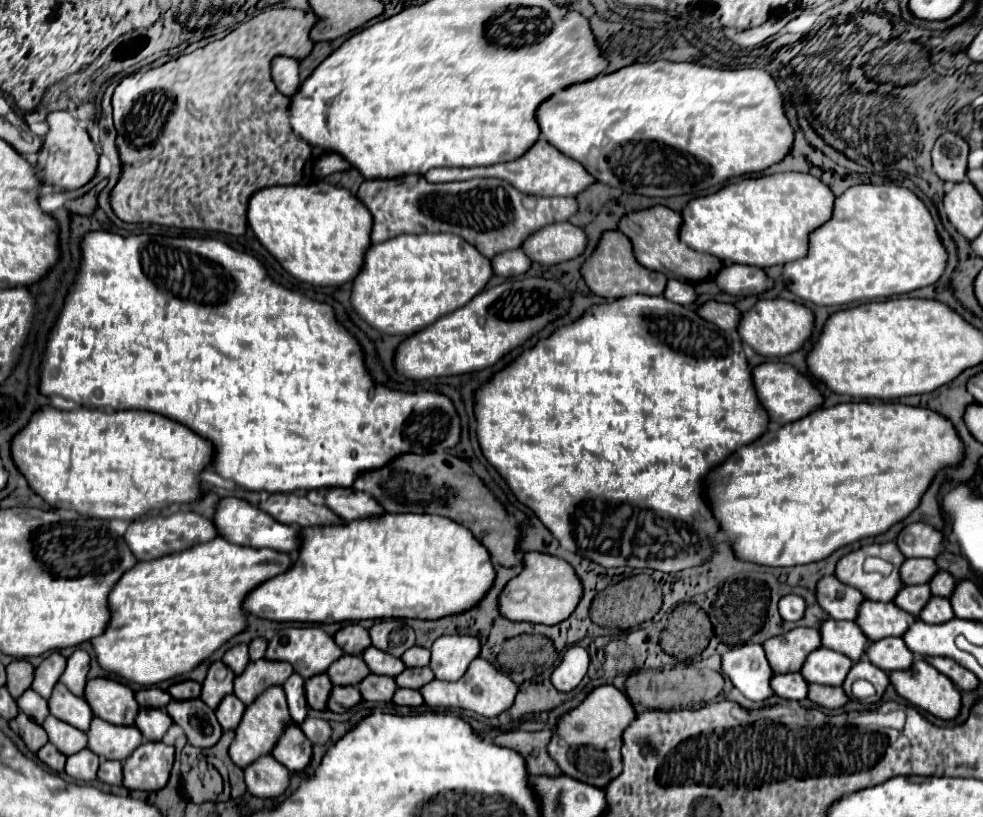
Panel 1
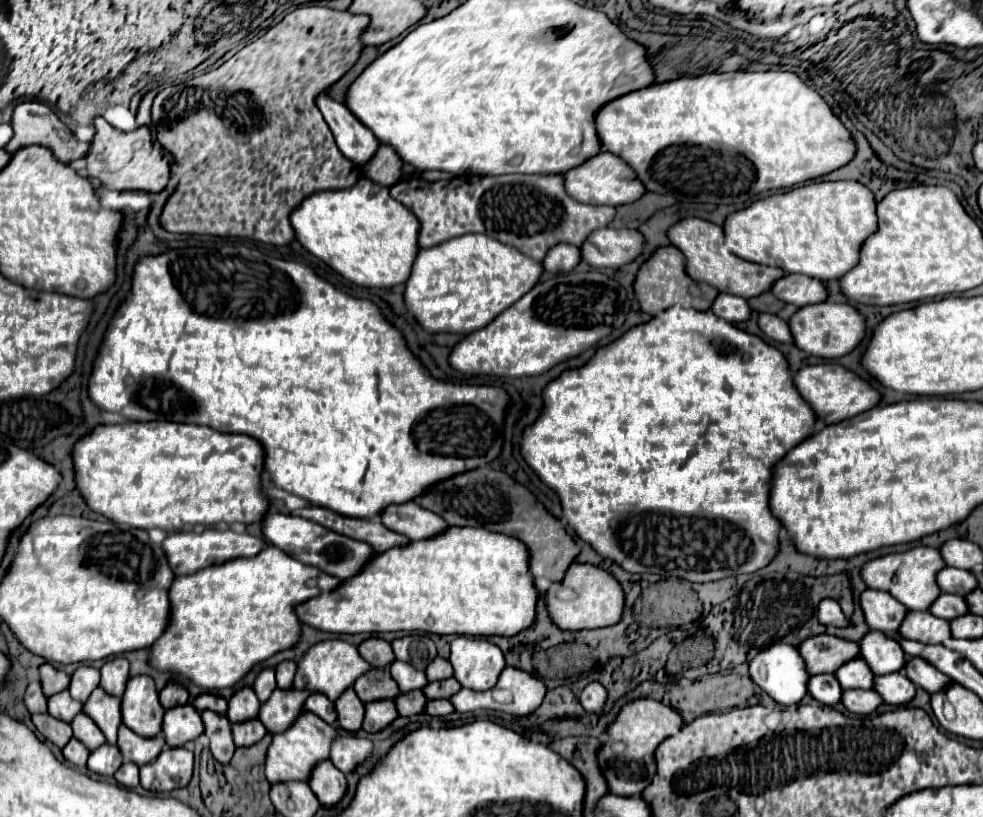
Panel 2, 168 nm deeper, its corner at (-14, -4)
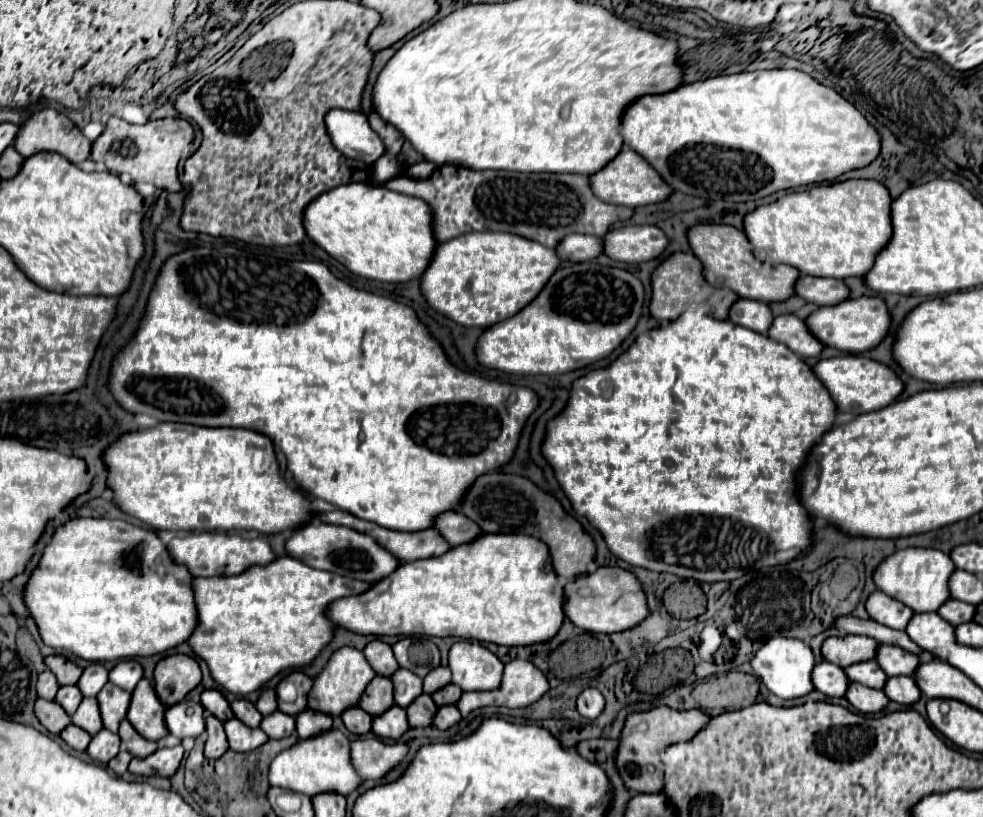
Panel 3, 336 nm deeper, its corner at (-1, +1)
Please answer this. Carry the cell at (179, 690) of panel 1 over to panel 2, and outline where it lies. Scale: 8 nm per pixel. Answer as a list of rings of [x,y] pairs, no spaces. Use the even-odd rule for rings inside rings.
[[[202,693],[200,697],[194,699],[194,707],[198,707],[198,711],[214,711],[218,715],[226,715],[226,699],[218,697],[214,693]]]

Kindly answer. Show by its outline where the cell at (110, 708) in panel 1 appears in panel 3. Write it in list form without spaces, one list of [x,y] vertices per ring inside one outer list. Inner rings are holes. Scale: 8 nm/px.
[[[141,678],[131,694],[127,720],[143,738],[159,740],[167,734],[163,714],[165,714],[165,706],[155,696],[153,686],[149,684],[149,680]]]

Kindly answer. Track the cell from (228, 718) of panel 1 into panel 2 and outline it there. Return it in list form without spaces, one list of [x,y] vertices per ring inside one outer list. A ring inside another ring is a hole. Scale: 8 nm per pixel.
[[[252,719],[244,723],[234,723],[232,733],[236,747],[250,747],[252,743],[258,743],[266,735],[266,727],[260,723],[260,719]]]

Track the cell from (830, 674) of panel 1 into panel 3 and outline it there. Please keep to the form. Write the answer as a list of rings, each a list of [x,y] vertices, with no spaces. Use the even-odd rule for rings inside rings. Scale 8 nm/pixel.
[[[867,660],[867,662],[857,662],[853,666],[847,666],[843,670],[847,674],[847,678],[851,682],[859,682],[863,686],[869,686],[869,688],[877,688],[881,690],[881,686],[885,684],[885,674],[883,670],[877,666],[877,662],[873,660]]]

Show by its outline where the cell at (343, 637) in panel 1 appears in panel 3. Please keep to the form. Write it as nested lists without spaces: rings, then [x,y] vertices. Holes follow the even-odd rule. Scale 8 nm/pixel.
[[[373,640],[363,648],[363,654],[367,658],[367,662],[371,664],[371,668],[381,674],[381,676],[391,676],[393,670],[399,668],[397,660],[393,658],[393,650],[389,644],[381,642],[381,640]]]

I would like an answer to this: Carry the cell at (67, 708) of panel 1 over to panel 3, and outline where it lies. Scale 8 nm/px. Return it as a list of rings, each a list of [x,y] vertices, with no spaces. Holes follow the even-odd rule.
[[[109,682],[101,688],[101,692],[97,694],[97,702],[99,702],[99,712],[101,712],[101,720],[103,720],[103,728],[117,732],[119,722],[125,718],[125,710],[129,708],[129,692],[111,686]]]

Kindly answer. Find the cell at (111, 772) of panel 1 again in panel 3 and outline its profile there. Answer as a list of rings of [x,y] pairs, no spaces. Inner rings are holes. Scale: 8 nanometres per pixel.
[[[121,750],[121,752],[107,764],[107,768],[113,770],[117,776],[123,776],[123,774],[127,772],[127,766],[129,766],[129,760],[131,760],[131,758],[133,758],[133,756],[131,756],[129,752]]]

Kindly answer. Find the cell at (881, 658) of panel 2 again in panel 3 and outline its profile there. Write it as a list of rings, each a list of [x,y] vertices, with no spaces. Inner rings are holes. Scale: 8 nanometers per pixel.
[[[877,646],[873,658],[887,676],[913,676],[913,670],[919,666],[919,658],[905,650],[897,650],[897,646]]]

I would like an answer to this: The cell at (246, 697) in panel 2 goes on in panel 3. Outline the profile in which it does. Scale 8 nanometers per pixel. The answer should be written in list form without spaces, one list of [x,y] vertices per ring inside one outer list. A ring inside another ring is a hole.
[[[239,698],[239,700],[233,700],[231,702],[231,710],[233,710],[233,714],[235,714],[235,718],[239,718],[243,724],[247,724],[247,726],[259,726],[259,722],[261,722],[261,714],[257,712],[257,708],[249,702],[249,700],[243,700],[243,698]]]

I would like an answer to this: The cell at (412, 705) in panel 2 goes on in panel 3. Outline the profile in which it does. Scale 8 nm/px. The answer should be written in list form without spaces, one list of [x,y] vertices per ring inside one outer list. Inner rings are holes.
[[[429,694],[417,696],[417,698],[407,706],[409,726],[431,726],[433,710],[437,710],[437,706],[435,706],[435,702],[429,698]]]

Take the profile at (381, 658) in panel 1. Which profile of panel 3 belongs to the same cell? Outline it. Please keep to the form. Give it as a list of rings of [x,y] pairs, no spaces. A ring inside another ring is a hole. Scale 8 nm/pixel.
[[[397,668],[391,676],[391,682],[395,704],[399,704],[401,708],[409,706],[409,702],[413,702],[413,698],[423,692],[423,680],[405,668]]]

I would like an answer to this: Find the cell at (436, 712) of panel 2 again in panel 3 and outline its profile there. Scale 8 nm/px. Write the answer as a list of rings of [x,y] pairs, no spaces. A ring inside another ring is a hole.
[[[439,706],[437,708],[437,712],[435,712],[435,716],[433,716],[433,726],[437,726],[437,728],[441,728],[441,730],[447,730],[449,726],[453,726],[453,724],[457,724],[461,720],[461,714],[459,714],[459,710],[455,708],[455,706]]]

